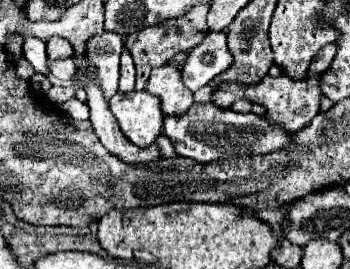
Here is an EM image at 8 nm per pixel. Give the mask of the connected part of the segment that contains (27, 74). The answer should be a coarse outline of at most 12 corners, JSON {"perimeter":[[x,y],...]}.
{"perimeter":[[20,58],[16,63],[16,74],[30,80],[36,70],[29,62]]}

